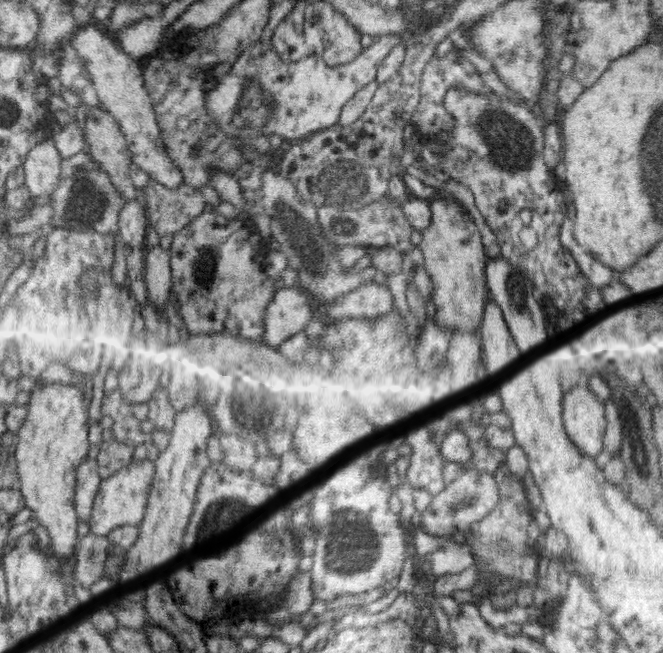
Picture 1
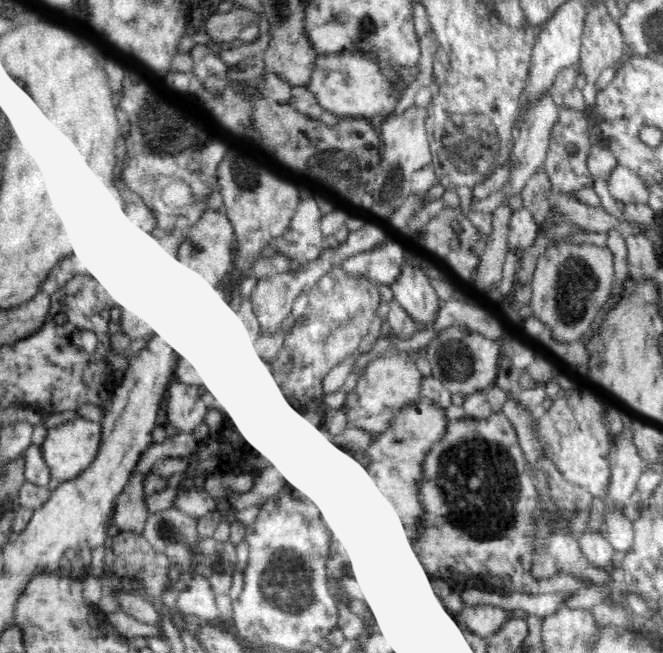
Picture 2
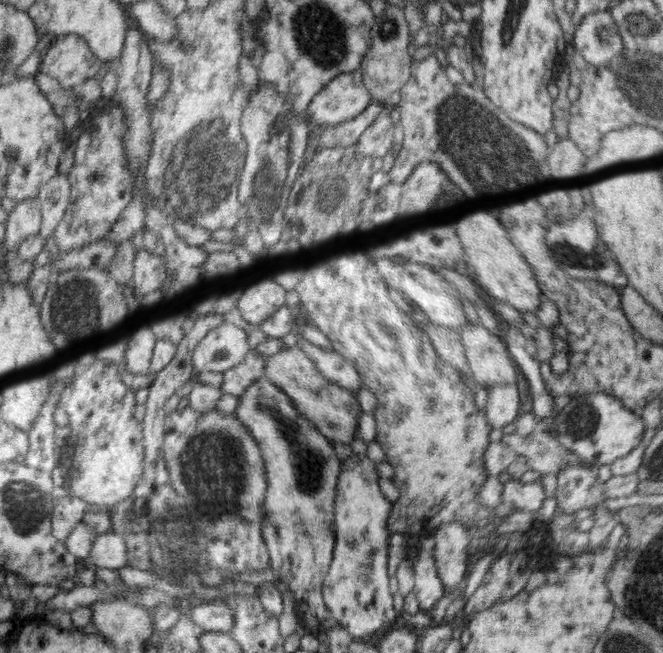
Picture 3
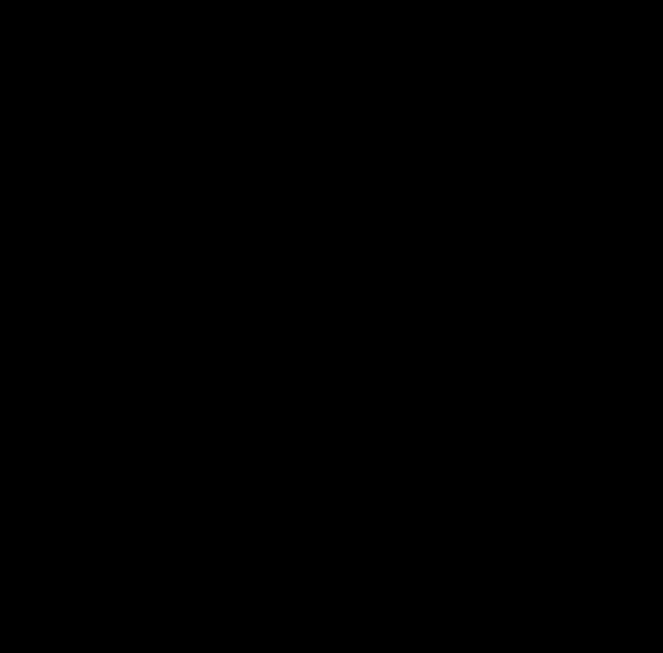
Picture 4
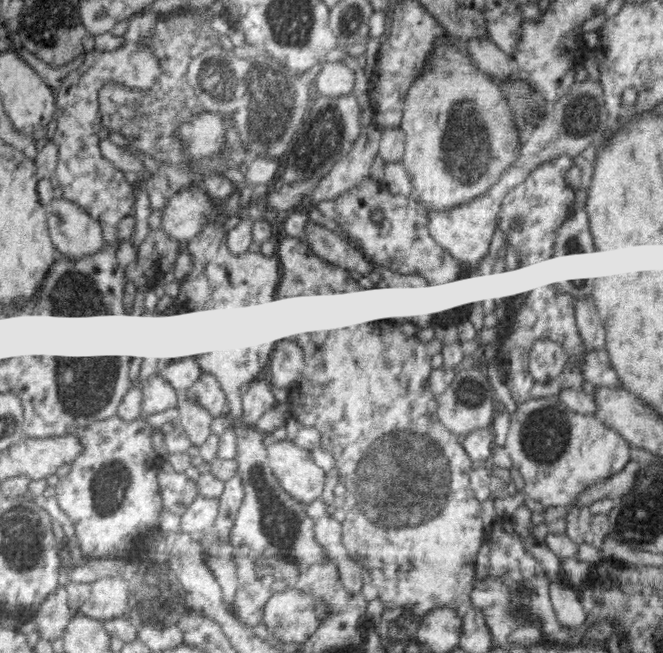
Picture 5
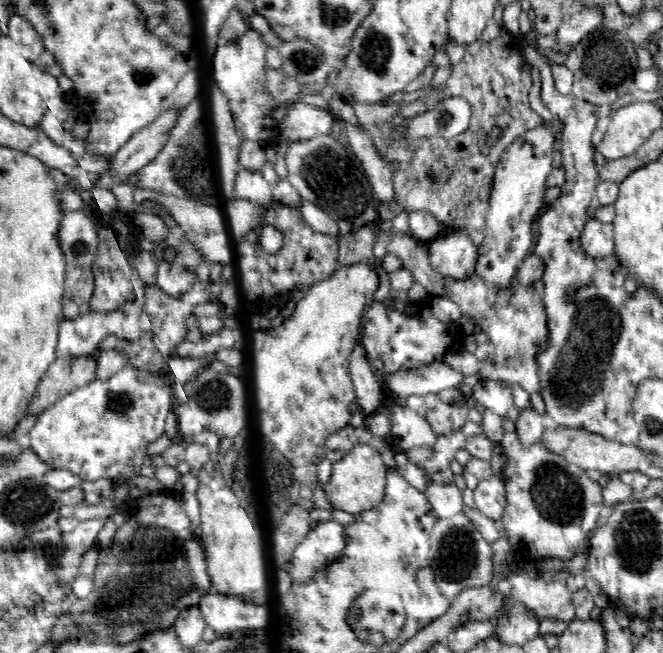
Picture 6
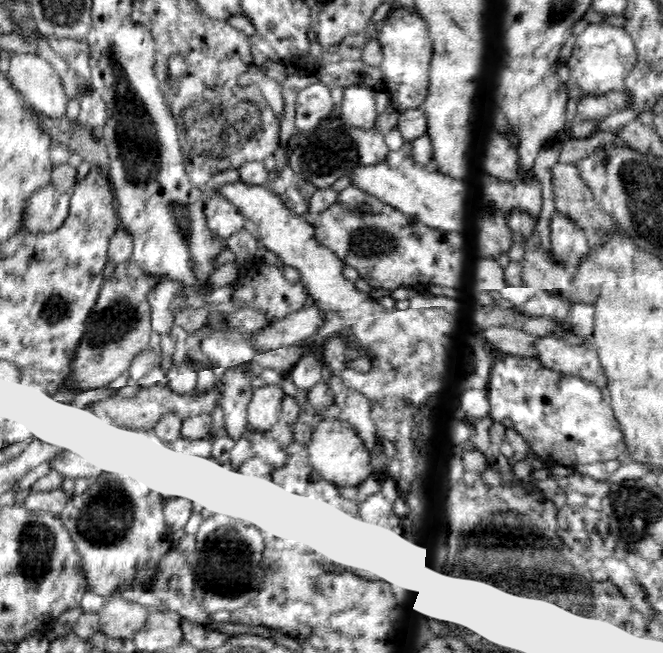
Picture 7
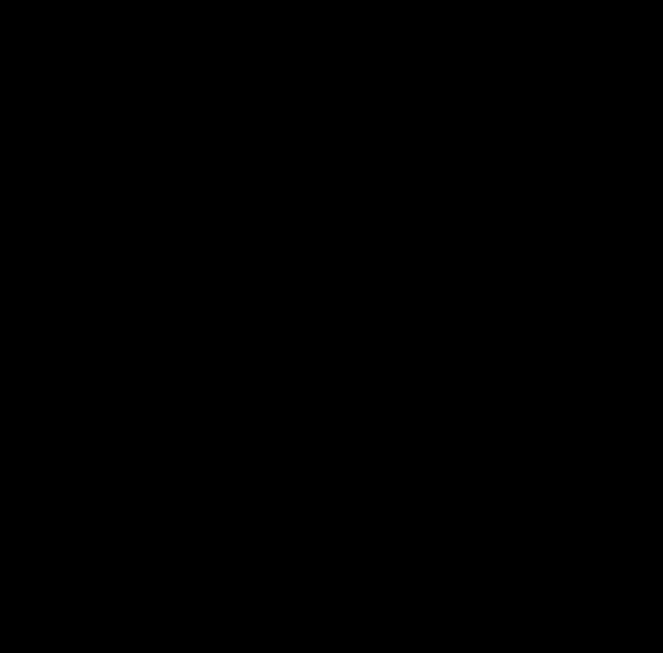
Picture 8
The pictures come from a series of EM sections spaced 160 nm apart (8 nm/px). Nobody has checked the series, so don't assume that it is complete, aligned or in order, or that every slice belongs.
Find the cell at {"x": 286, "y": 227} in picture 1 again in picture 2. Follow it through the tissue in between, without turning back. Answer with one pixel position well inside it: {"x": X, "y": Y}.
{"x": 405, "y": 148}

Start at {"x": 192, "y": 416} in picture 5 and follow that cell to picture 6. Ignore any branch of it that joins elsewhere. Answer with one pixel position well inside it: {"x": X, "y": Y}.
{"x": 448, "y": 443}

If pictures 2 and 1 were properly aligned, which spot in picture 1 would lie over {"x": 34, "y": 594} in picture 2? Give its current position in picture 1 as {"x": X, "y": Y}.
{"x": 601, "y": 593}

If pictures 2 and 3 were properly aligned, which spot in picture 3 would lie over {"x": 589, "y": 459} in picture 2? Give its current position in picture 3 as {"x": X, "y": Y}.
{"x": 98, "y": 467}

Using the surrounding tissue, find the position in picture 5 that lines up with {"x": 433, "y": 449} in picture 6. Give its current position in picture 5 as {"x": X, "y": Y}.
{"x": 219, "y": 451}

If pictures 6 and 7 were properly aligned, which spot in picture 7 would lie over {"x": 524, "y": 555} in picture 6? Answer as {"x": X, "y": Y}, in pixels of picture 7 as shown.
{"x": 155, "y": 570}

